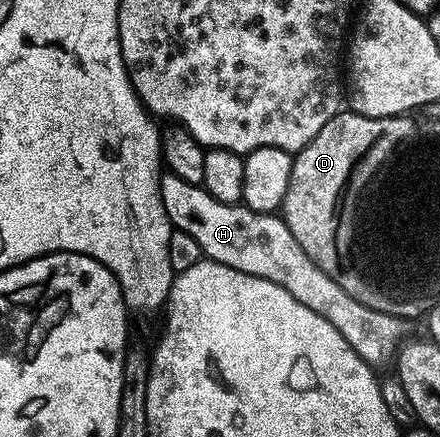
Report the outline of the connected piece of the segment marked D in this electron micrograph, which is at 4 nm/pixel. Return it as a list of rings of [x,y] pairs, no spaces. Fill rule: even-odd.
[[[343,110],[324,122],[320,134],[294,156],[280,215],[288,230],[292,230],[292,238],[300,242],[304,254],[308,254],[324,274],[334,272],[334,216],[330,216],[334,192],[338,192],[342,176],[346,176],[350,164],[354,164],[354,156],[367,152],[374,145],[374,136],[382,136],[382,128],[386,127],[387,124],[377,116],[361,116],[359,112]]]

